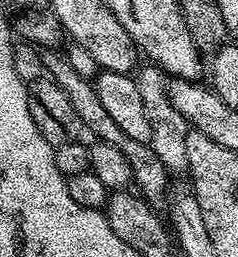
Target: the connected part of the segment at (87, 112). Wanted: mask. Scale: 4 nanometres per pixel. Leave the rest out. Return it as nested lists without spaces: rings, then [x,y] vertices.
[[[46,51],[42,53],[42,67],[43,70],[48,74],[50,80],[56,82],[60,87],[64,87],[64,91],[68,94],[68,100],[72,103],[72,108],[76,111],[76,115],[80,115],[83,126],[87,130],[91,129],[95,134],[93,135],[97,140],[107,141],[112,143],[112,147],[120,147],[120,151],[124,151],[124,159],[128,159],[128,167],[132,167],[132,175],[134,180],[132,182],[133,188],[137,190],[140,196],[155,207],[162,207],[167,204],[168,192],[166,193],[166,188],[169,187],[170,181],[172,181],[171,174],[167,173],[164,163],[160,163],[160,159],[154,154],[153,149],[149,145],[140,143],[136,139],[128,139],[128,135],[124,135],[124,131],[120,131],[120,127],[116,127],[116,123],[108,115],[108,110],[105,109],[100,103],[100,98],[96,96],[96,91],[94,90],[94,82],[89,77],[84,75],[79,75],[75,68],[72,67],[69,56],[63,55],[61,57],[61,52],[58,51]]]

